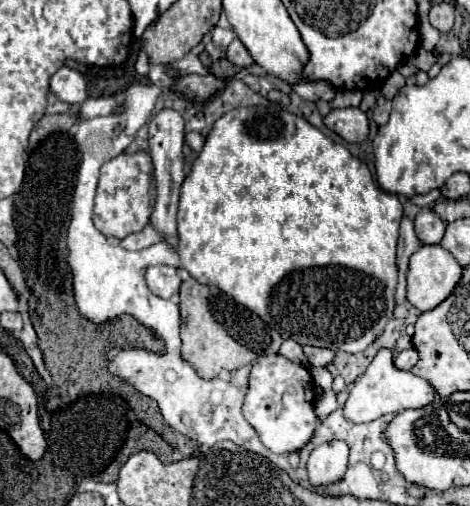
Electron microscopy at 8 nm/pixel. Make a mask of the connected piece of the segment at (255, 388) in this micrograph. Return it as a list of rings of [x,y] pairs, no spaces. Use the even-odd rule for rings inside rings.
[[[279,353],[261,355],[253,363],[249,373],[249,389],[243,403],[243,415],[271,453],[299,451],[311,439],[317,425],[313,403],[315,383],[305,365],[293,363]]]

